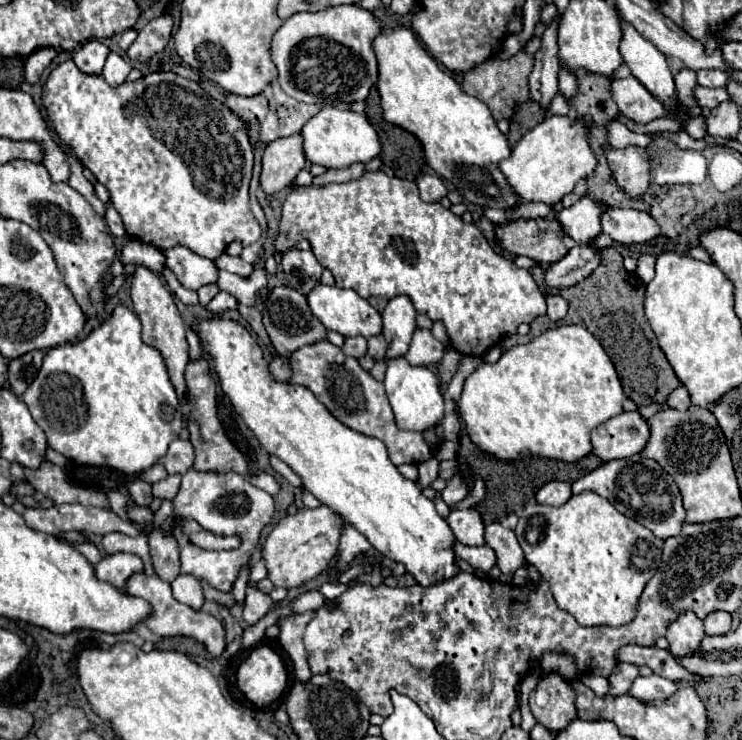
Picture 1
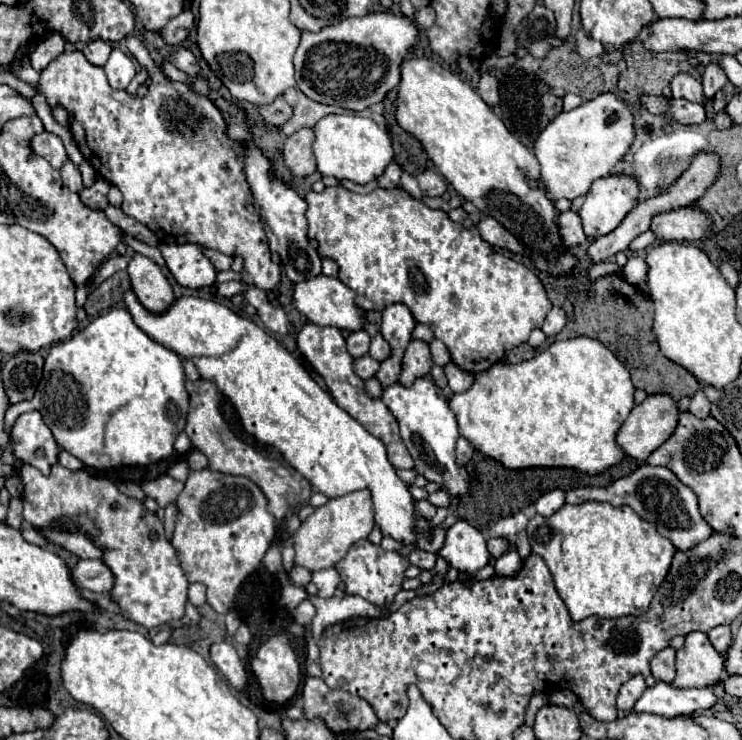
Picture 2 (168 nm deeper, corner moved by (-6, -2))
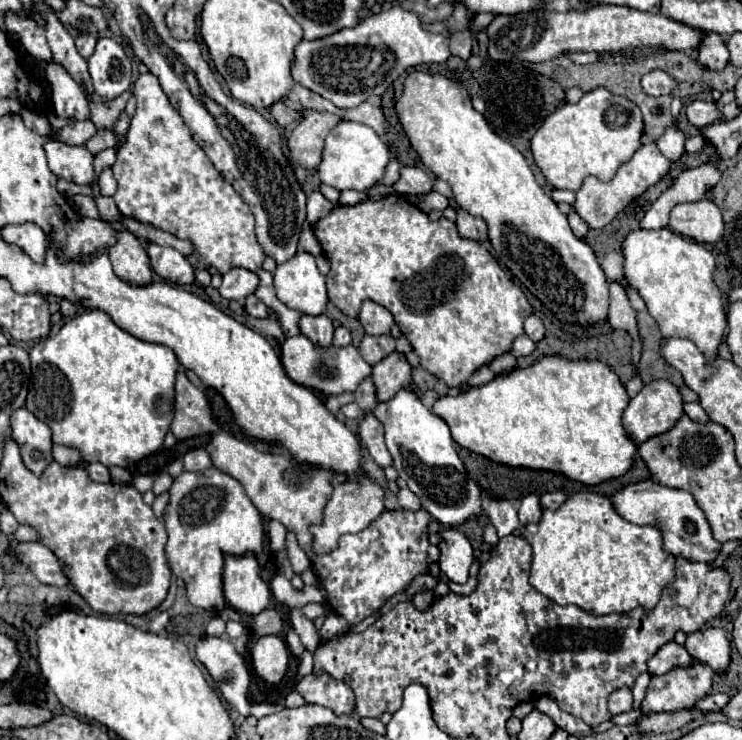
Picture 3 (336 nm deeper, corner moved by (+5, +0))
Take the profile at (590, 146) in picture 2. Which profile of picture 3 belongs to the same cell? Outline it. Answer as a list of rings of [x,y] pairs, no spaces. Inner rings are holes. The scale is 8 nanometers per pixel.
[[[598,87],[586,93],[578,103],[566,103],[556,109],[532,137],[530,149],[550,185],[556,189],[578,191],[588,175],[594,175],[600,181],[612,181],[618,167],[630,161],[642,145],[642,135],[644,121],[638,105]]]

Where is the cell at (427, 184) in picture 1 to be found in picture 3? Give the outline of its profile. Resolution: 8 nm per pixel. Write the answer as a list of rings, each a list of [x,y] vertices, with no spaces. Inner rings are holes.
[[[404,166],[400,181],[394,185],[394,189],[400,195],[414,193],[420,197],[420,195],[426,195],[432,191],[432,179],[424,169],[420,169],[418,166]]]

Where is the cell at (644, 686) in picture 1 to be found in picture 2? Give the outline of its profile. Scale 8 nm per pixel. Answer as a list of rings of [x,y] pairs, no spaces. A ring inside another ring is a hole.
[[[657,681],[653,687],[647,687],[645,693],[637,699],[635,711],[647,711],[663,717],[691,715],[695,711],[711,709],[715,705],[715,695],[711,687],[705,689],[681,689],[665,681]]]

